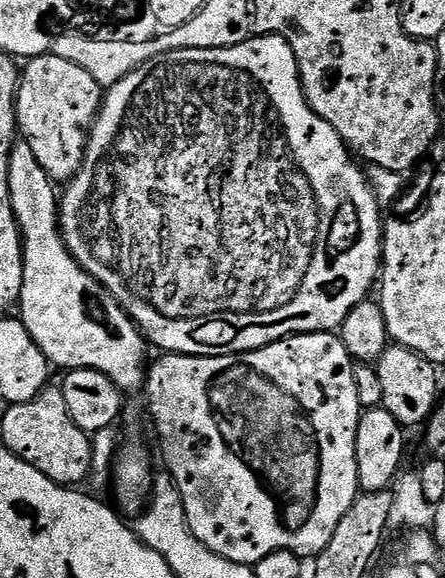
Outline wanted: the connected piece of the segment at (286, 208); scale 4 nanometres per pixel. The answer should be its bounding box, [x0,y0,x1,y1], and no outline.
[59,34,383,358]

